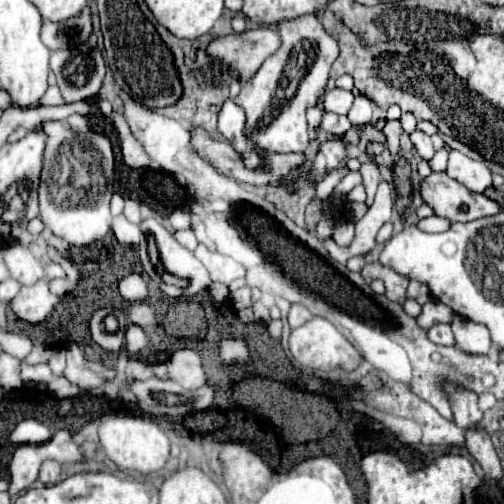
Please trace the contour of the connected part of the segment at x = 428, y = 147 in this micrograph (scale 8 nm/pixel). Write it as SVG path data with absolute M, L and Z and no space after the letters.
M413 131L413 133L411 133L411 141L413 141L417 153L419 153L423 159L429 161L429 159L435 155L435 149L433 149L433 143L431 143L429 135L425 135L423 131Z

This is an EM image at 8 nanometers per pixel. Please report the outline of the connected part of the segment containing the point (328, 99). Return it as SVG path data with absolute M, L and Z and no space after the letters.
M331 89L323 95L323 105L325 111L337 113L337 115L347 115L349 107L353 103L353 93L351 91L343 91L343 89Z

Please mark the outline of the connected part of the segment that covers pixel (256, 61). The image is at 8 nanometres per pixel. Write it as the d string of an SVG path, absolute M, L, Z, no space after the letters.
M257 27L239 35L227 35L223 39L211 41L207 53L235 67L241 81L247 81L259 71L263 61L279 49L279 45L281 39L275 29Z

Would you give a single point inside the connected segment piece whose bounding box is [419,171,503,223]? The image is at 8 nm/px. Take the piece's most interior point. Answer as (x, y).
(448, 198)

